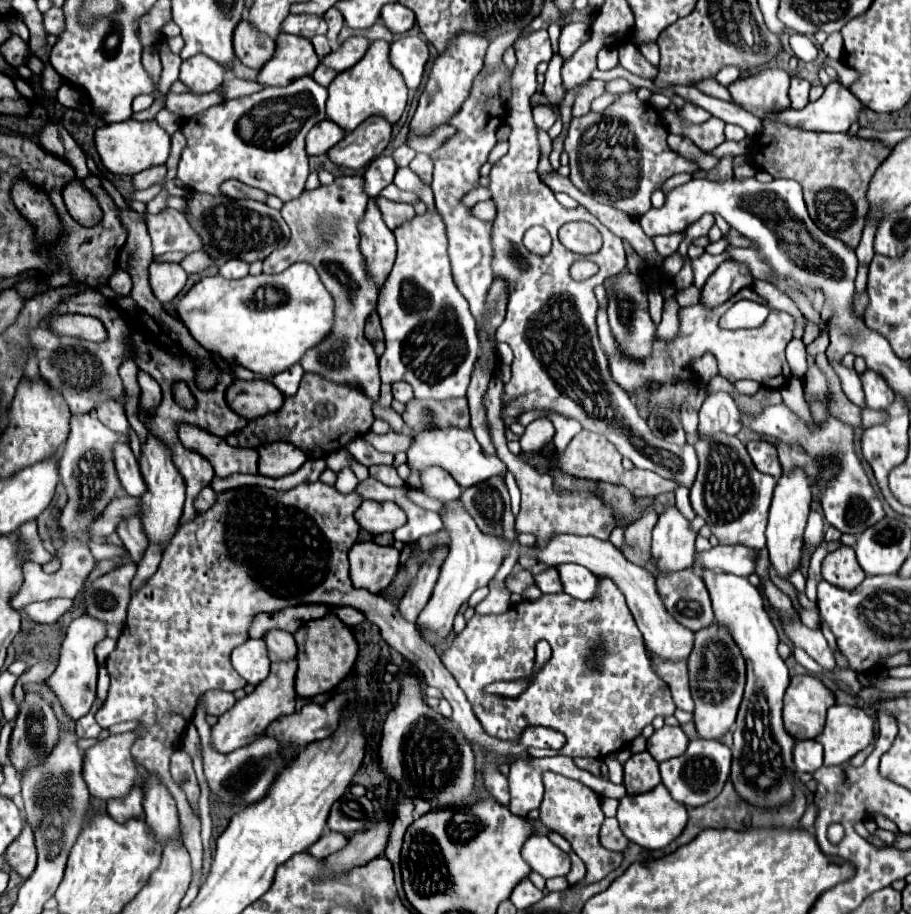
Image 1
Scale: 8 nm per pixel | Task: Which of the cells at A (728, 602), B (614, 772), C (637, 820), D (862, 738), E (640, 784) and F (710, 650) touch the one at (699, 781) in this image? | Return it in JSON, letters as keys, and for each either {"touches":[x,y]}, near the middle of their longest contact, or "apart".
{"A":{"touches":[730,763]},"B":"apart","C":{"touches":[671,795]},"D":"apart","E":{"touches":[659,773]},"F":{"touches":[708,738]}}

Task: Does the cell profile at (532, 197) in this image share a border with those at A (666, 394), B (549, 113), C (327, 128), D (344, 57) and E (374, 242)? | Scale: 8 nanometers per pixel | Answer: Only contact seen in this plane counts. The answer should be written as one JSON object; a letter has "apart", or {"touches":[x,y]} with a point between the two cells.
{"A":{"touches":[609,368]},"B":{"touches":[533,118]},"C":"apart","D":"apart","E":"apart"}

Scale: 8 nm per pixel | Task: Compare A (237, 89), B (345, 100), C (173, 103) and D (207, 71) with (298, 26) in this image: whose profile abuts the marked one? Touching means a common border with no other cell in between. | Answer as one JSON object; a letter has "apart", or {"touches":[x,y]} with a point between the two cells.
{"A":"apart","B":"apart","C":"apart","D":"apart"}

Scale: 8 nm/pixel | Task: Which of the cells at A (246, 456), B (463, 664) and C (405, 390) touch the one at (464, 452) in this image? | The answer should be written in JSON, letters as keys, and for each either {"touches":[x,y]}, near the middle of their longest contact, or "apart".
{"A":"apart","B":"apart","C":"apart"}

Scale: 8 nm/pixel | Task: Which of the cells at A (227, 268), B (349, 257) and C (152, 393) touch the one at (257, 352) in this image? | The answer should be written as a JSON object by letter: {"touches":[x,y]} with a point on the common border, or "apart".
{"A":{"touches":[228,277]},"B":{"touches":[327,291]},"C":"apart"}

